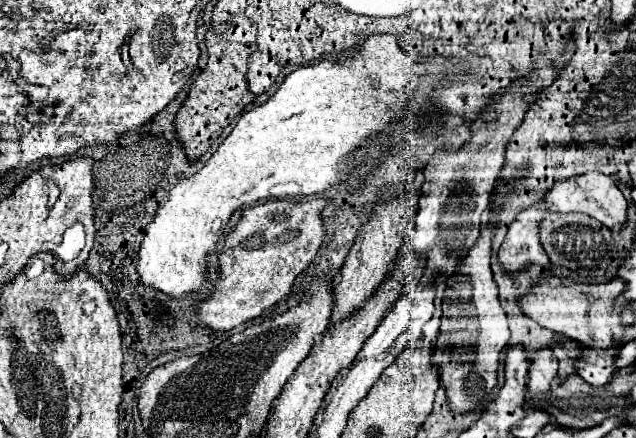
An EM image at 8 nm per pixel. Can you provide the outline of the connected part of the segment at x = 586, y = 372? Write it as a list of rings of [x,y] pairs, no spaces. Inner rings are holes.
[[[585,348],[581,350],[575,362],[575,372],[591,386],[605,386],[607,382],[611,382],[613,374],[619,370],[615,366],[615,358],[617,358],[615,350]]]

